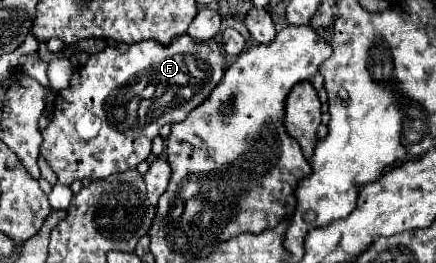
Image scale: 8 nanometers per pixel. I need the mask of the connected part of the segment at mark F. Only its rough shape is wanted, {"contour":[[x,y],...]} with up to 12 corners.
{"contour":[[188,33],[90,55],[40,155],[62,185],[136,169],[224,75]]}

